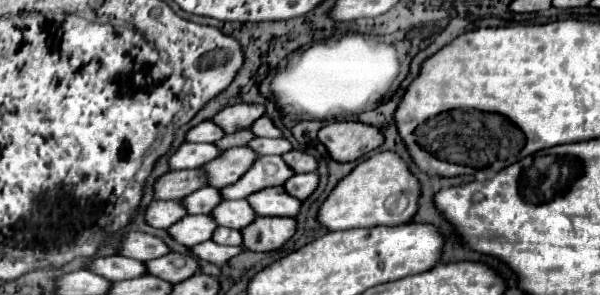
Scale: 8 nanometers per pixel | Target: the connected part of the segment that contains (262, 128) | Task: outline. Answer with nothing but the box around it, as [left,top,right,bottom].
[250,117,282,137]

